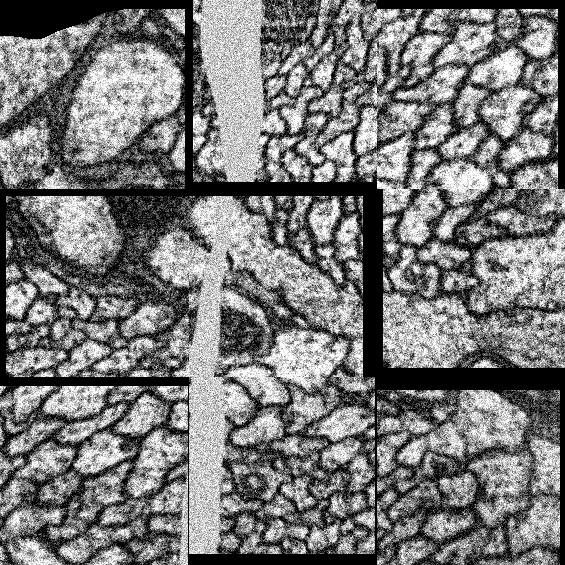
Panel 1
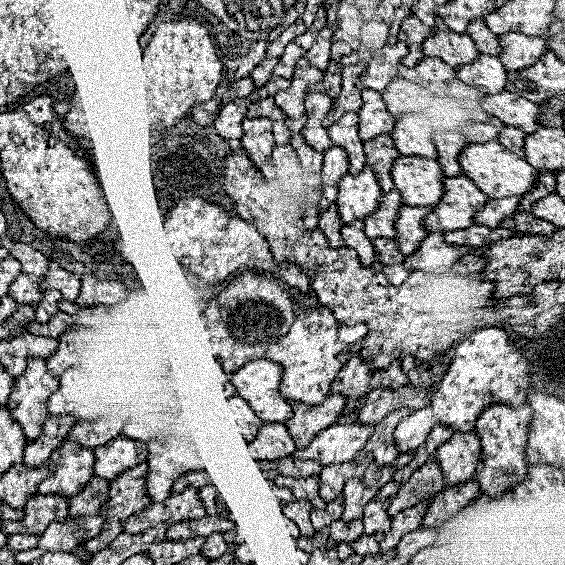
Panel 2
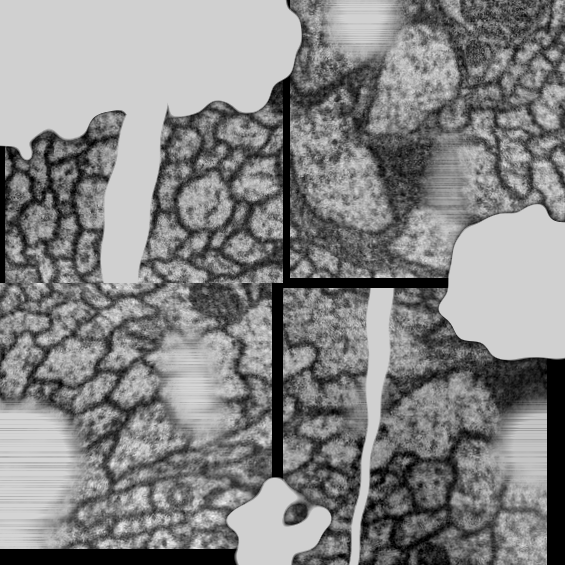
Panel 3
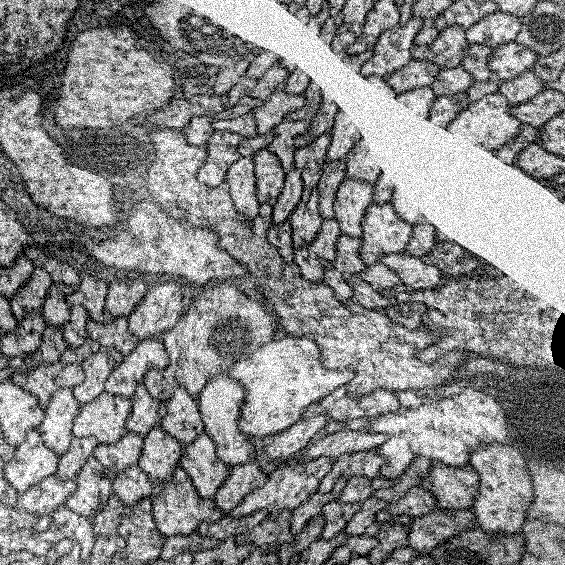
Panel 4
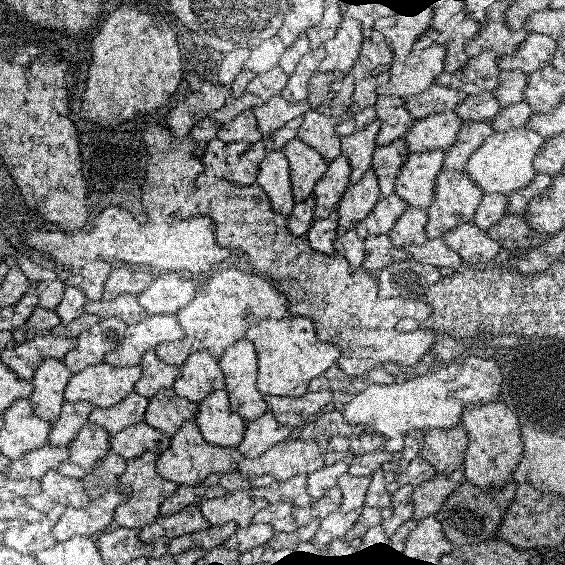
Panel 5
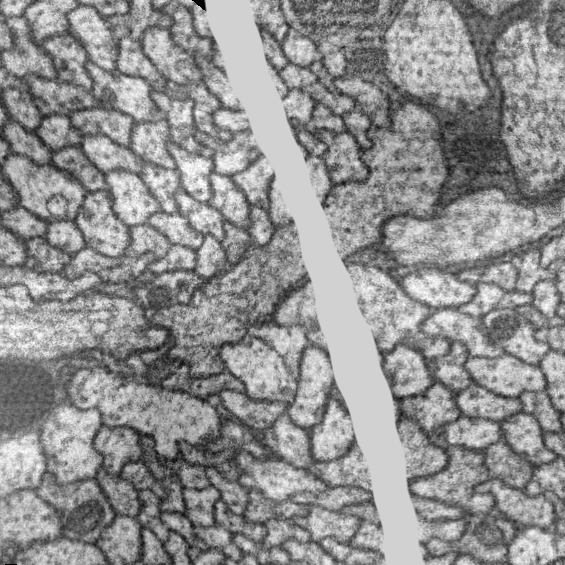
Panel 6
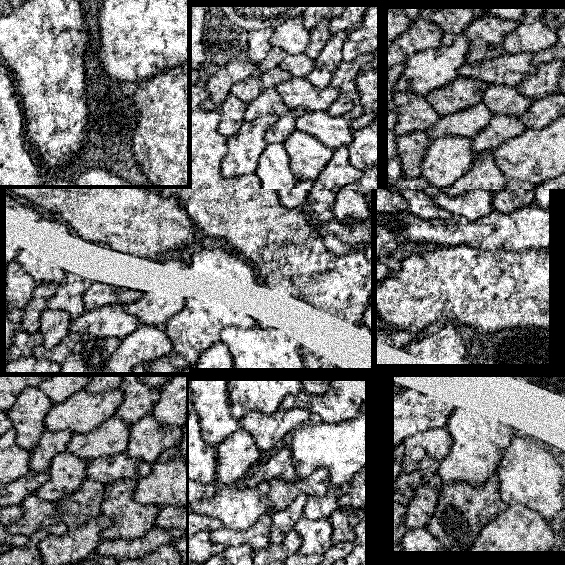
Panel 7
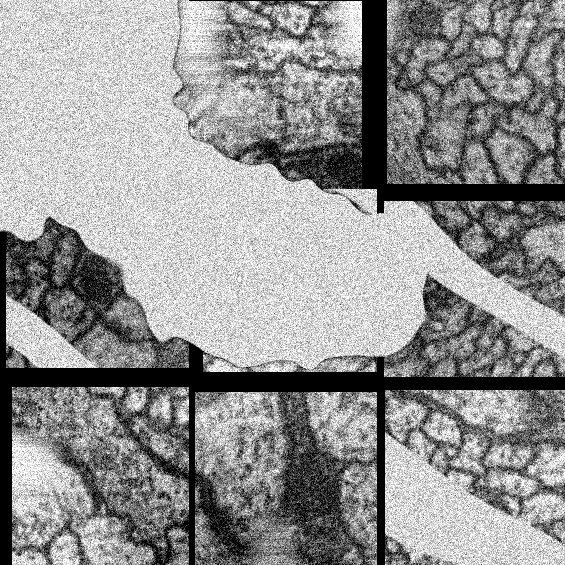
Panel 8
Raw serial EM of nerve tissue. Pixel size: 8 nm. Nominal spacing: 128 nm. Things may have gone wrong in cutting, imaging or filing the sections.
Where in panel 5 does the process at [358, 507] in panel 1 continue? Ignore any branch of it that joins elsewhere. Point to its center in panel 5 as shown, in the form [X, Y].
[337, 525]

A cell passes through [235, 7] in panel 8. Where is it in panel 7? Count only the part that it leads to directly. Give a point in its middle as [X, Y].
[422, 205]

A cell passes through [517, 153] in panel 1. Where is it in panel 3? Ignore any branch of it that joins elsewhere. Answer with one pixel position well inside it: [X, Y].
[258, 180]

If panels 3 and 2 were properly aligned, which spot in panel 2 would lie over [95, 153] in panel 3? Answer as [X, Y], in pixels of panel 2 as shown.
[408, 127]

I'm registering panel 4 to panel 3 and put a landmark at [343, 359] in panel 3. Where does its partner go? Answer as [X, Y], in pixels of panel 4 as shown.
[382, 377]

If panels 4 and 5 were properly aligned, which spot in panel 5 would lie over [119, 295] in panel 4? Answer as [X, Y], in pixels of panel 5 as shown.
[123, 282]

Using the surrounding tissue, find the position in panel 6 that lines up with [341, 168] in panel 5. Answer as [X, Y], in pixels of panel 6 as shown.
[217, 186]

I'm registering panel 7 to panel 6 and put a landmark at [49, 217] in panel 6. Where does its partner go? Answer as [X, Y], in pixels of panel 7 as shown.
[525, 179]

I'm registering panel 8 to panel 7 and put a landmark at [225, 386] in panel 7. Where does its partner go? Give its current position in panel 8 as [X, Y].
[81, 558]

